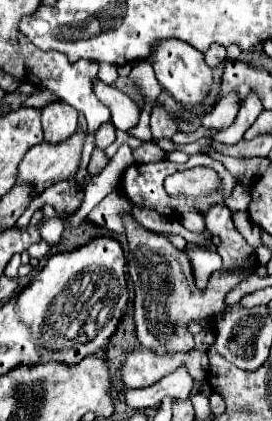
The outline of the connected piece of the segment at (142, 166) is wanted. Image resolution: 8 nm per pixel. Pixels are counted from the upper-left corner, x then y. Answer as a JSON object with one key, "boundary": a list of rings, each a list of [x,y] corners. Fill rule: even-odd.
{"boundary":[[[200,153],[200,155],[192,155],[186,163],[172,163],[172,161],[168,161],[168,159],[158,161],[158,163],[134,163],[134,165],[130,165],[130,167],[122,173],[120,185],[124,185],[124,193],[126,193],[126,197],[132,201],[132,205],[144,207],[144,209],[154,209],[154,211],[158,211],[160,215],[166,215],[166,217],[178,217],[178,215],[186,213],[186,211],[208,213],[214,205],[224,203],[224,201],[230,197],[230,193],[232,193],[232,189],[238,185],[238,181],[232,177],[232,173],[230,173],[220,161],[212,159],[210,155]],[[198,165],[212,167],[214,171],[218,171],[218,175],[222,177],[222,189],[220,189],[220,193],[216,193],[214,197],[198,199],[198,201],[192,201],[192,199],[188,199],[188,197],[170,197],[170,195],[166,193],[166,189],[164,189],[164,179],[166,179],[168,175],[176,173],[176,171],[182,171],[182,169],[186,169],[186,167],[192,169],[192,167],[198,167]]]}

